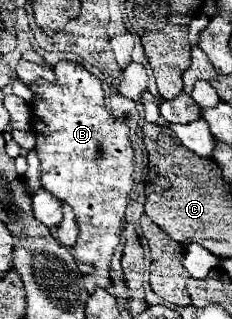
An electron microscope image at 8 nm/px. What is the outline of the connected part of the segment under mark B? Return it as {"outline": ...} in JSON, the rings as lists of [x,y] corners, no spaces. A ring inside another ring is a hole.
{"outline":[[[60,61],[52,71],[56,75],[54,83],[36,79],[28,85],[32,93],[32,133],[38,139],[36,155],[42,169],[42,187],[74,209],[78,225],[74,257],[80,263],[110,271],[134,187],[136,165],[130,127],[106,109],[100,79],[80,63]]]}

